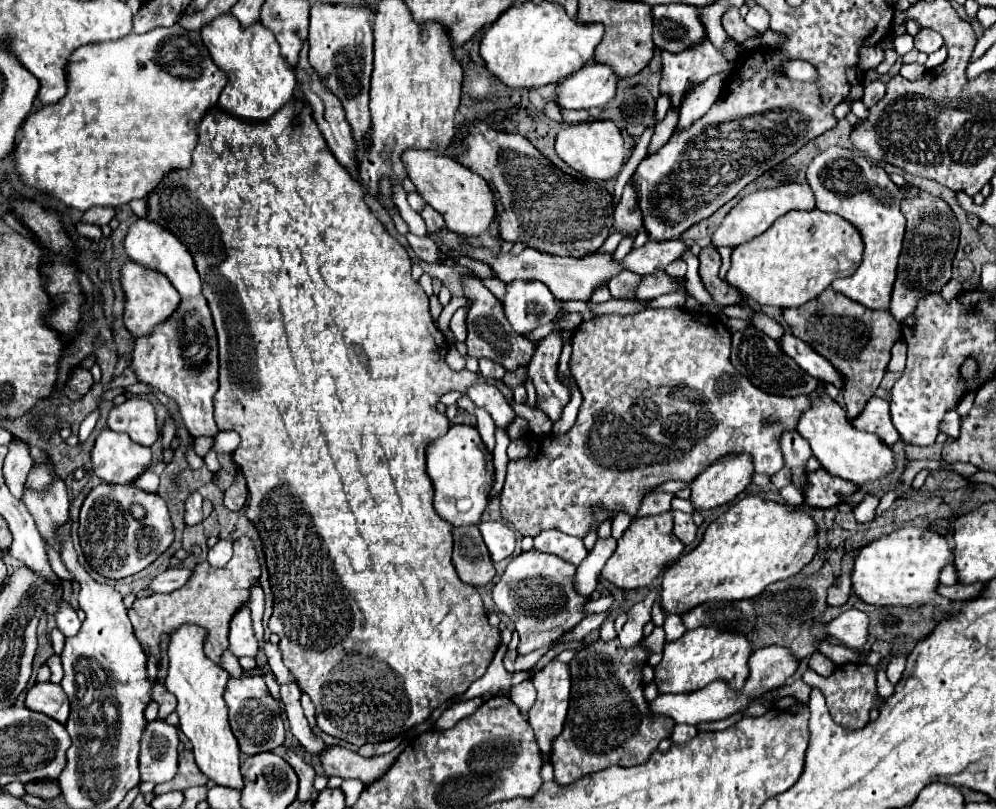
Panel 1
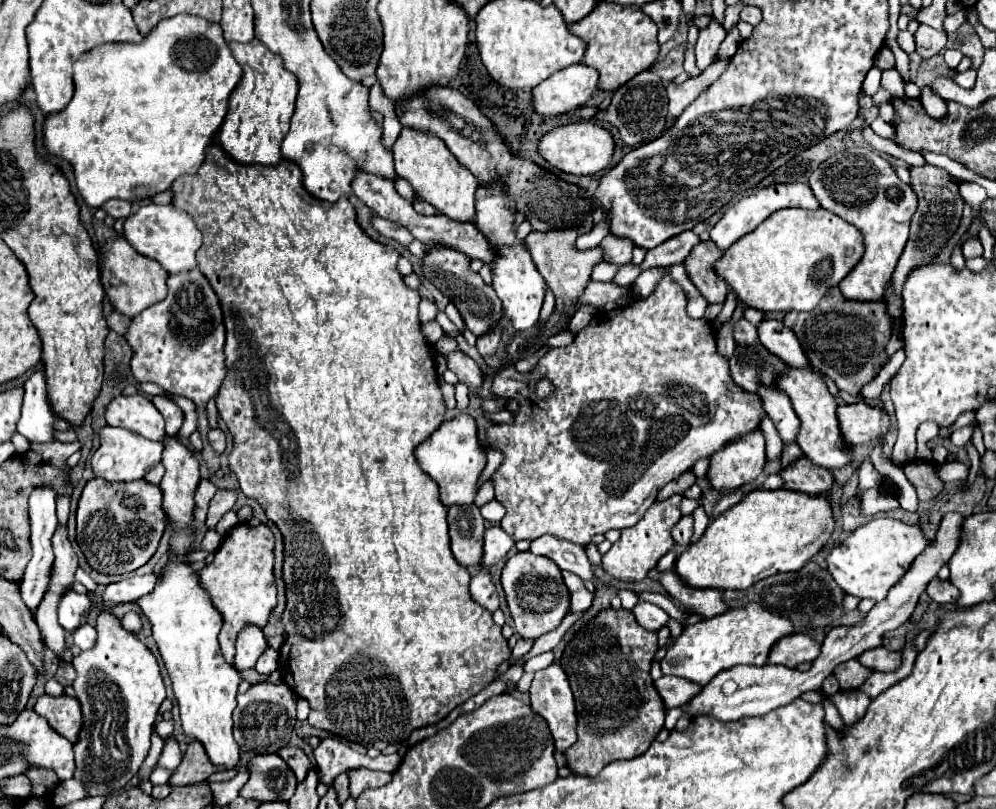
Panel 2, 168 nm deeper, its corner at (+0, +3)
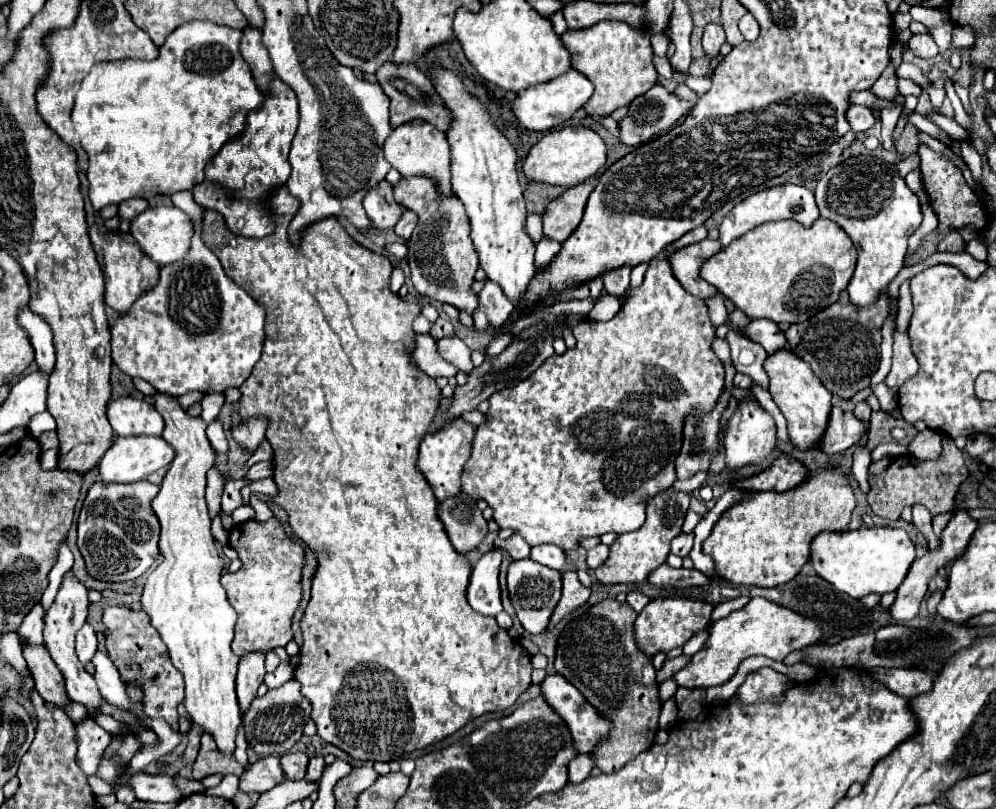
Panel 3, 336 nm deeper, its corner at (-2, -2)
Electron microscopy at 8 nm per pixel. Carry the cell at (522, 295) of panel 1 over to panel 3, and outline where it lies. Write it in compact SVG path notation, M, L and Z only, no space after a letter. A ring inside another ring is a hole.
M432 63L430 75L434 77L434 89L444 107L452 113L452 123L446 131L452 153L452 193L466 207L466 215L472 225L470 237L478 253L480 267L516 305L516 301L524 297L524 289L536 273L534 243L524 229L526 205L516 173L516 151L494 125L486 105L480 103L452 71Z

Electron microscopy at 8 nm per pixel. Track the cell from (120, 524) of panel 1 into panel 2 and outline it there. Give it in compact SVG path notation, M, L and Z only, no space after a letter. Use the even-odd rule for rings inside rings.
M92 478L78 502L78 546L90 568L100 574L126 574L144 566L156 552L166 528L162 490L146 480L106 482Z

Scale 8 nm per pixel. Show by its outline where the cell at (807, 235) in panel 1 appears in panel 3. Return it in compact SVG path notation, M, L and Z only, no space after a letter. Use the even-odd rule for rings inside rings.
M818 219L812 227L802 227L796 221L776 221L764 223L756 229L748 231L744 237L738 237L728 247L722 247L720 253L706 259L700 267L700 277L714 285L726 299L730 299L736 309L740 309L746 317L756 319L764 317L774 323L802 323L816 315L818 311L830 307L838 301L840 291L844 291L850 283L856 265L856 247L850 237L828 219Z

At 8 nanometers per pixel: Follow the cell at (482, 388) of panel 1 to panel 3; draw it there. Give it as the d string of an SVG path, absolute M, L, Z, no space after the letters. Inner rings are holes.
M456 335L454 337L442 337L436 341L436 347L438 347L438 353L442 359L454 363L460 371L466 371L470 373L472 371L472 361L470 361L470 349L468 345L458 339Z

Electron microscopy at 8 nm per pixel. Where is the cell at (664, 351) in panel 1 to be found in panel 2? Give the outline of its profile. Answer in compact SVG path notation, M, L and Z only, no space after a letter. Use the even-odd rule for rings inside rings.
M666 276L646 300L632 302L632 304L616 308L612 312L594 314L590 324L574 338L574 342L570 346L566 346L562 350L548 350L540 358L540 362L532 374L518 374L514 368L506 368L506 370L498 372L494 376L492 392L506 398L506 400L516 398L520 404L520 410L514 414L512 424L494 424L492 428L488 428L490 446L500 448L504 452L504 462L494 472L492 480L494 480L496 500L500 500L506 508L506 516L502 518L500 524L506 532L510 532L508 536L510 538L514 536L514 540L534 540L542 534L552 534L552 536L574 540L574 542L586 546L594 534L606 534L612 528L622 530L622 528L634 526L644 516L644 512L654 504L656 494L664 484L668 484L670 480L674 480L680 474L684 474L686 470L690 470L696 464L696 460L710 458L714 452L718 452L728 442L732 442L748 432L758 430L762 416L764 416L762 400L758 394L750 394L750 392L742 390L738 384L734 384L726 360L728 358L724 358L716 348L716 336L714 336L712 324L706 318L702 318L702 320L688 318L686 296L684 296L682 288L678 284L674 284L674 280L670 280L670 276ZM542 376L548 376L556 384L558 392L554 398L548 398L548 400L536 398L534 388L536 388L538 378L542 378Z

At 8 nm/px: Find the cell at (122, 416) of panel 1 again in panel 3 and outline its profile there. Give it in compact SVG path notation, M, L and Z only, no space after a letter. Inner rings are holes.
M130 395L108 403L108 419L116 435L160 435L164 421L154 405Z

